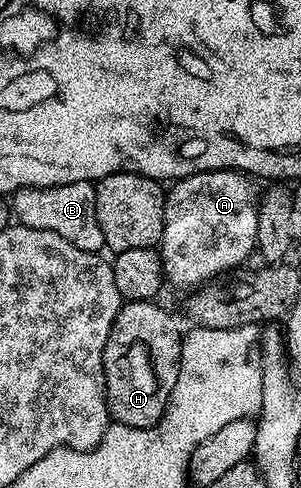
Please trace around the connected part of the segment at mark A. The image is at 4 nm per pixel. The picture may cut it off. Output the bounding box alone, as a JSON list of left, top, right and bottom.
[160,171,260,292]

